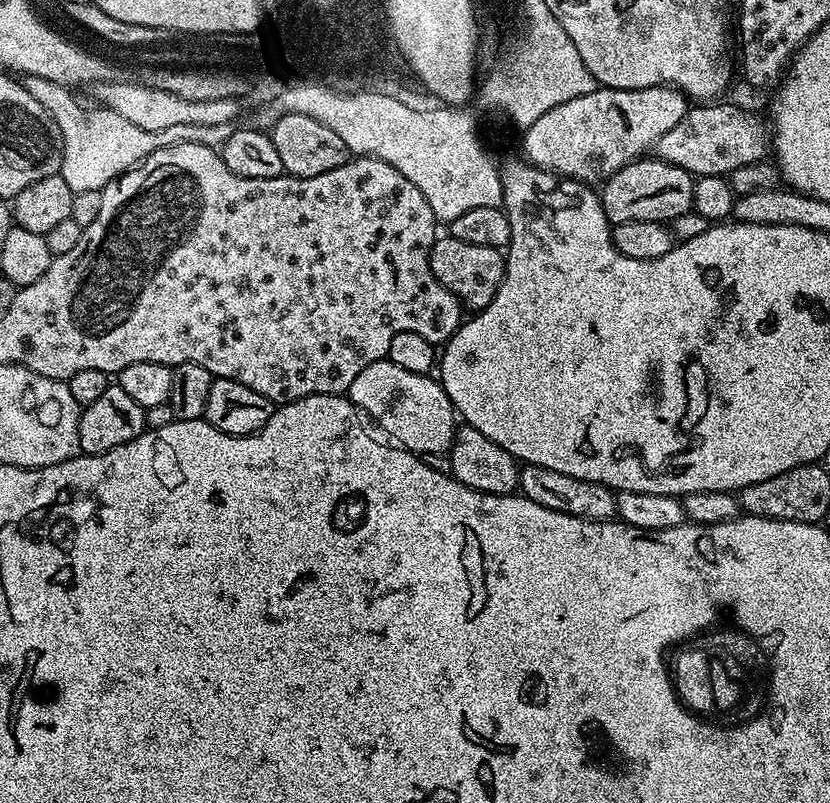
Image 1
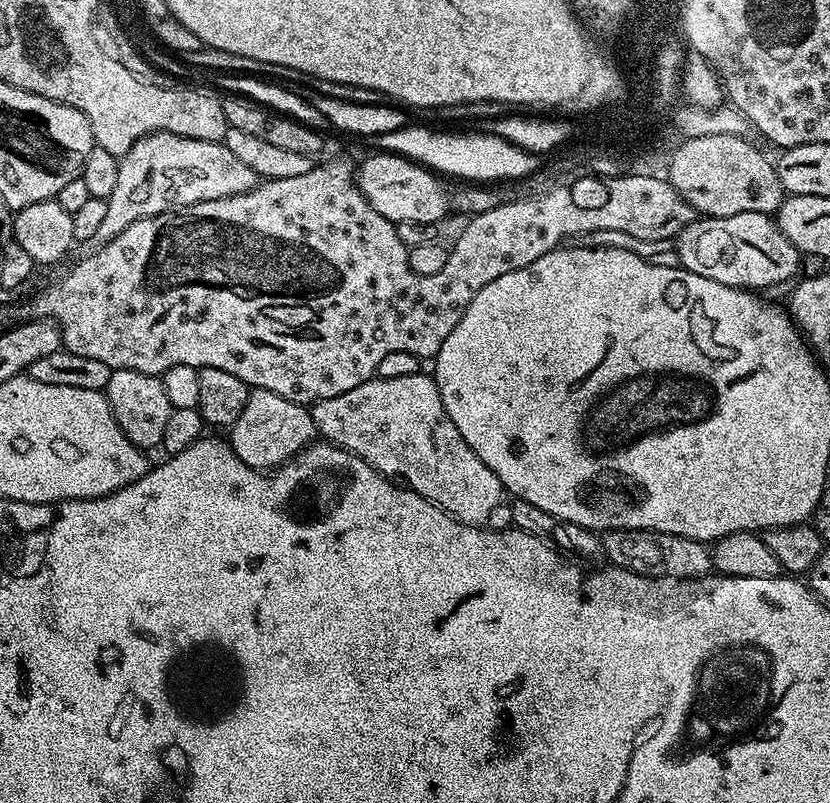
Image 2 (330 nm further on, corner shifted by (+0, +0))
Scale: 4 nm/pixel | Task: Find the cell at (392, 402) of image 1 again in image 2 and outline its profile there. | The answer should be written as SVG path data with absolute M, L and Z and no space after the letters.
M431 375L373 378L362 382L362 386L354 386L354 390L346 390L346 394L338 394L338 398L322 398L317 404L311 405L310 411L317 433L327 443L353 452L383 476L395 478L413 488L422 498L450 513L455 520L475 528L497 530L512 524L512 506L506 499L498 474L494 474L494 470L490 470L490 466L486 466L482 458L478 458L478 454L466 446L466 438L458 434L458 426L450 422L450 414L446 414L442 406L438 386Z

